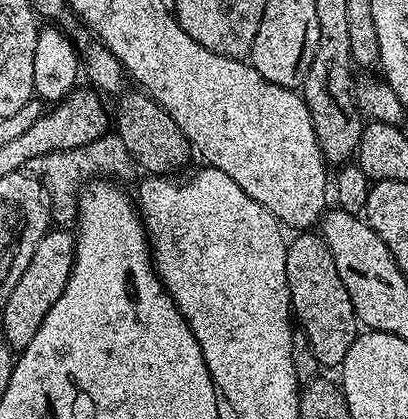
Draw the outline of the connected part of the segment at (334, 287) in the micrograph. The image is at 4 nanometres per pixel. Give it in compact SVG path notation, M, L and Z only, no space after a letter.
M300 231L296 237L287 242L286 251L286 279L290 287L290 299L292 300L292 312L299 328L308 337L311 351L317 357L320 367L326 365L343 366L346 359L346 351L350 351L352 344L358 336L358 322L354 303L350 303L350 295L346 295L346 287L342 287L342 278L338 276L338 267L334 267L334 255L330 255L330 247L324 238L312 231Z

